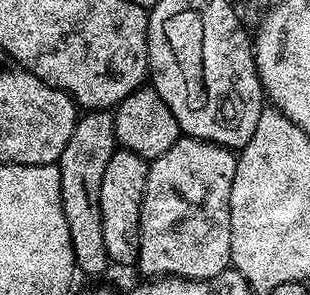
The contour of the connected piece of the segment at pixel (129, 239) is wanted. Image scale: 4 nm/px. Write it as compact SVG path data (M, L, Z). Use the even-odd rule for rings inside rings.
M118 150L113 153L111 162L107 162L107 170L103 170L103 187L99 190L99 210L103 214L103 246L107 246L107 254L114 265L136 265L141 237L141 203L147 186L149 166L150 161L144 160L139 154Z

